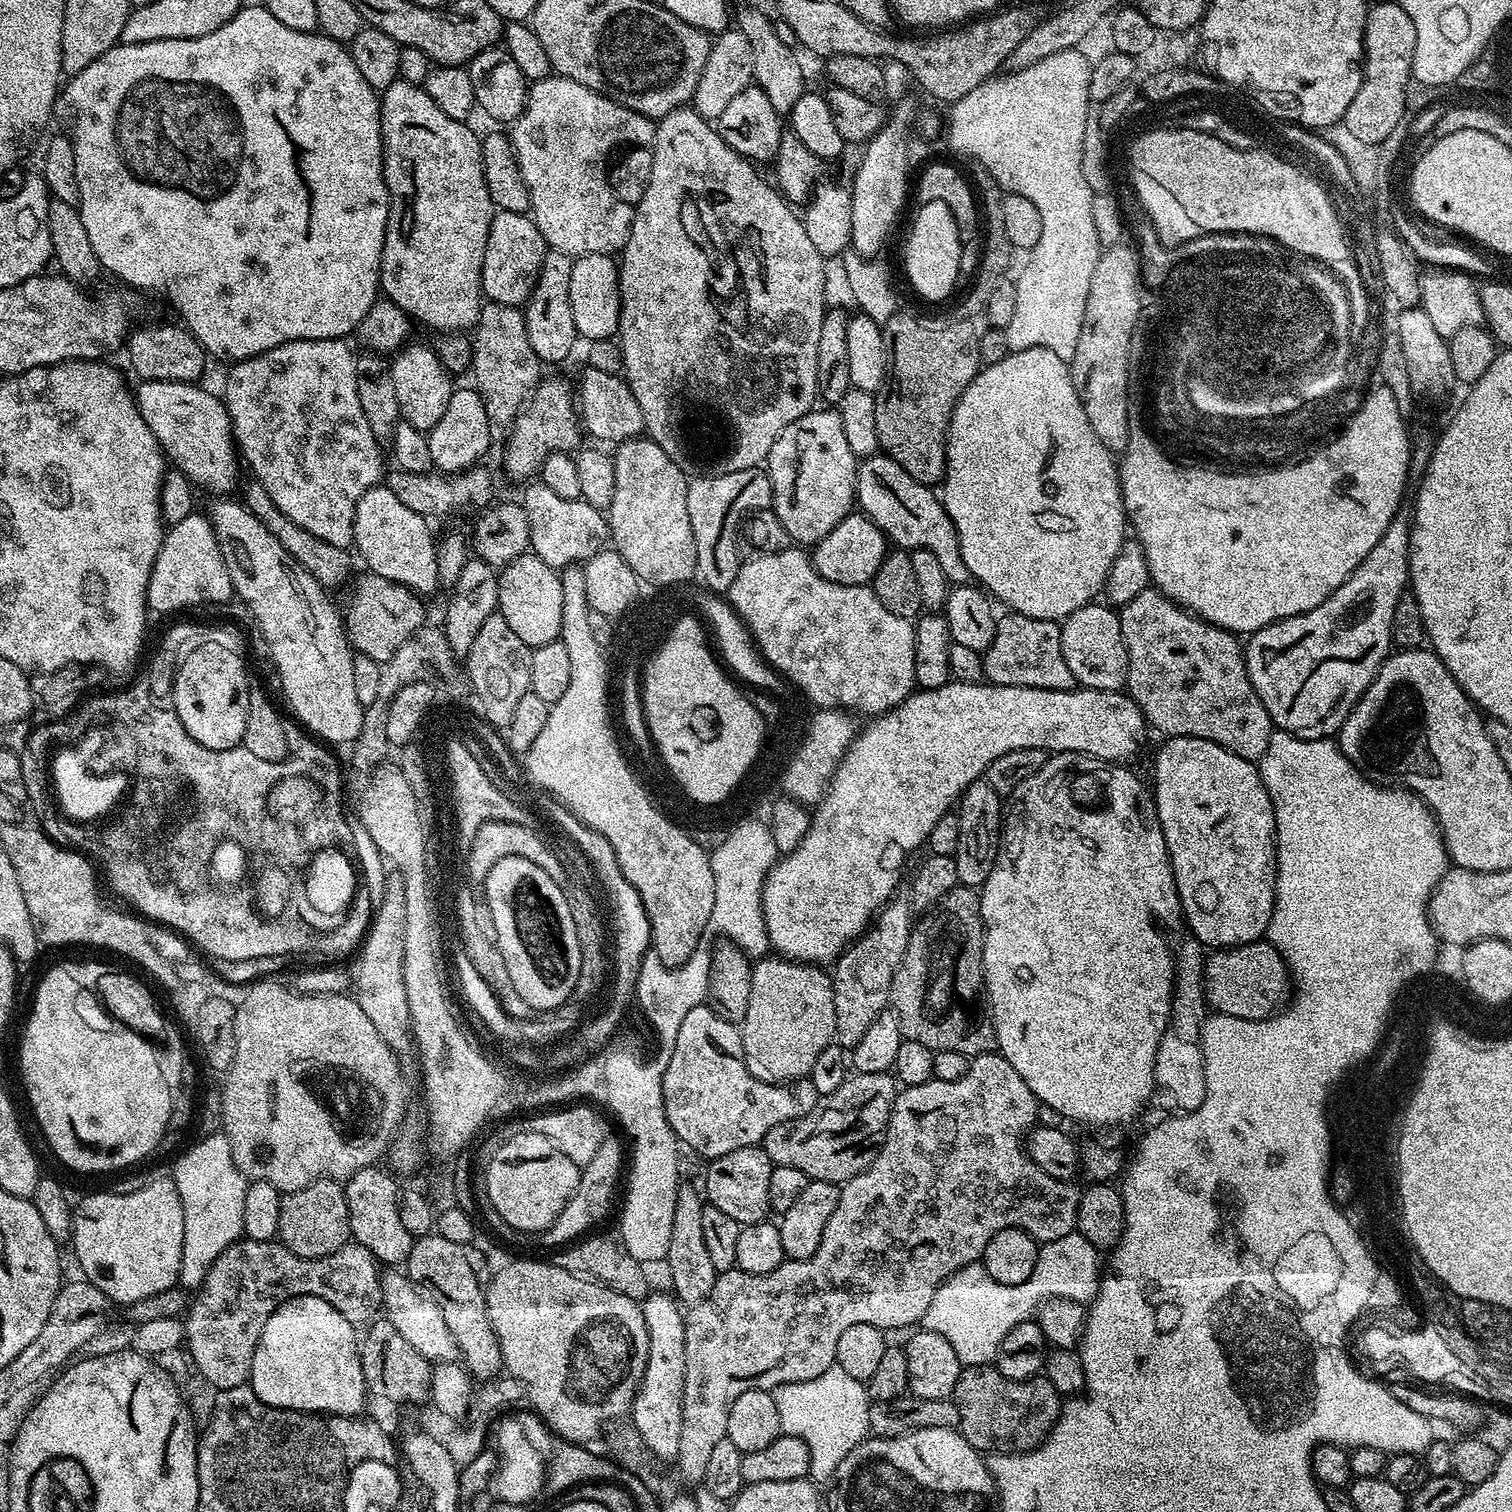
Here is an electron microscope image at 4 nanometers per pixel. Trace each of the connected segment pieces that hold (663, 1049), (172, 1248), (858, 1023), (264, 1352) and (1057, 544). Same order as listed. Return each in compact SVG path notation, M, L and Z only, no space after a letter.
M703 947L696 948L680 968L666 966L655 954L645 956L636 979L634 1004L640 1007L641 1014L648 1019L656 1035L656 1049L652 1056L641 1054L633 1059L626 1053L606 1060L604 1100L612 1107L617 1122L624 1127L623 1135L632 1139L630 1167L626 1172L628 1193L624 1196L624 1209L620 1212L618 1236L624 1249L641 1262L663 1261L670 1250L676 1189L682 1180L681 1149L676 1135L670 1130L670 1122L666 1122L662 1078L666 1074L666 1066L670 1066L670 1054L674 1054L674 1042L678 1042L678 1029L686 1014L690 1014L694 1006L705 1003L711 969L712 953Z
M170 1178L152 1180L133 1192L92 1192L72 1214L72 1238L70 1247L76 1251L83 1279L105 1293L109 1300L121 1306L138 1302L138 1298L150 1298L150 1294L162 1294L162 1290L177 1287L182 1266L182 1198L178 1198L178 1186Z
M900 899L889 900L877 912L868 929L840 953L839 960L835 961L831 969L836 1019L835 1043L845 1050L851 1050L866 1035L870 1022L874 1022L874 1018L878 1018L878 1014L889 1007L892 999L894 974L900 959L906 954L906 946L914 927L914 909L907 899Z
M295 1296L282 1302L266 1318L262 1338L254 1350L250 1386L263 1404L275 1408L289 1408L299 1412L319 1412L330 1416L358 1416L365 1410L364 1375L360 1365L357 1329L330 1302L317 1296Z
M1027 348L1021 352L1009 351L998 362L981 367L974 382L966 386L958 406L952 411L952 421L948 427L948 469L944 472L943 488L944 508L954 522L962 550L962 562L966 562L969 577L987 589L997 601L1000 599L1005 609L1030 618L1060 622L1065 616L1074 614L1074 610L1093 603L1099 597L1096 595L1105 591L1110 566L1126 539L1126 513L1120 489L1118 460L1100 441L1098 434L1094 434L1094 426L1090 426L1090 418L1086 418L1086 410L1076 393L1069 361L1058 358L1054 350Z

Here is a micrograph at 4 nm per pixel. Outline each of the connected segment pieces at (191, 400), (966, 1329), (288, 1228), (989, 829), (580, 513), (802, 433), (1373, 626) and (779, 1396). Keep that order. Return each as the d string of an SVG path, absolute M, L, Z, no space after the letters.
M140 380L134 388L136 405L154 438L160 443L165 457L170 461L171 467L176 468L201 493L213 492L216 498L224 498L236 488L236 479L240 476L242 460L238 455L236 437L232 434L232 420L223 399L204 388L199 383L183 384L182 382L166 382L165 380Z
M1071 1232L1057 1240L1046 1240L1040 1244L1038 1262L1034 1266L1034 1274L1024 1284L1018 1286L1006 1286L1002 1282L994 1282L990 1274L986 1274L983 1263L977 1262L958 1270L952 1277L944 1281L942 1286L934 1294L934 1302L930 1302L930 1310L926 1310L922 1324L927 1331L934 1334L942 1334L950 1346L954 1346L954 1352L958 1354L961 1365L992 1364L996 1355L1000 1353L1002 1342L1014 1326L1033 1319L1037 1315L1037 1309L1045 1301L1060 1297L1079 1302L1091 1302L1095 1300L1100 1291L1102 1271L1100 1272L1101 1249L1095 1248L1086 1238L1082 1238L1080 1232Z
M315 1180L302 1190L281 1195L282 1214L278 1214L278 1239L302 1258L332 1256L350 1240L350 1218L341 1181Z
M986 778L975 780L966 788L958 801L958 850L954 854L958 878L963 887L981 887L993 869L1000 845L1004 817L1001 793L990 786Z
M543 486L528 488L522 497L526 518L530 524L531 555L542 558L554 569L565 568L568 564L587 562L588 559L609 543L608 518L601 509L590 506L584 500L558 498L554 490Z
M810 411L798 422L790 422L774 442L766 461L772 483L772 508L782 526L786 526L789 541L800 546L814 546L826 538L856 504L858 457L846 443L839 411L820 411Z
M1397 514L1386 526L1386 534L1362 558L1362 562L1352 571L1350 578L1338 586L1314 610L1303 612L1300 616L1291 616L1274 622L1262 630L1251 633L1243 645L1246 672L1252 683L1252 689L1258 694L1262 706L1270 714L1277 729L1293 734L1304 734L1307 728L1316 728L1333 712L1337 721L1344 721L1350 710L1360 700L1360 695L1374 682L1378 670L1390 655L1392 642L1392 623L1394 606L1398 598L1405 595L1409 587L1408 579L1408 536L1412 532L1409 517Z
M833 1366L822 1374L818 1374L818 1378L810 1378L806 1382L779 1384L774 1390L774 1395L778 1406L781 1433L794 1438L802 1438L802 1442L806 1442L806 1450L810 1450L808 1476L813 1481L831 1481L838 1462L842 1462L842 1458L846 1458L846 1454L850 1454L850 1450L854 1450L856 1445L869 1439L870 1410L868 1405L870 1397L868 1389L861 1381L850 1378L850 1374L846 1374L846 1370Z

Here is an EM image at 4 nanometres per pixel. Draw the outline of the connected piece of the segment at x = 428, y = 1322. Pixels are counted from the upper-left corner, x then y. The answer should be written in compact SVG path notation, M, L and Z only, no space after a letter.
M388 1270L380 1278L380 1303L383 1315L395 1326L398 1334L422 1354L429 1362L456 1362L460 1360L460 1351L454 1342L454 1336L442 1319L442 1310L438 1310L438 1302L434 1302L427 1292L413 1284L408 1275L400 1270Z

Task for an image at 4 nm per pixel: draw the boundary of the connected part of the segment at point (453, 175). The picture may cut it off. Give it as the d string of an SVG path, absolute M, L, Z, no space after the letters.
M397 78L389 88L383 89L379 93L380 97L380 133L382 134L382 142L384 143L384 181L388 187L388 221L386 222L386 238L382 246L382 258L380 259L380 287L383 295L396 304L402 311L404 311L413 321L416 320L420 324L425 324L428 328L437 328L440 334L460 334L467 330L475 329L476 320L480 317L480 309L482 307L482 293L480 290L480 275L482 274L482 254L486 254L486 238L490 234L490 222L494 215L494 205L490 194L486 190L486 178L484 177L484 167L482 166L482 158L480 157L480 145L482 143L481 137L475 136L467 127L469 126L463 120L455 120L454 118L446 118L446 114L442 114L442 110L438 110L438 106L431 100L430 94L426 94L426 90L419 84L411 84L405 80Z

